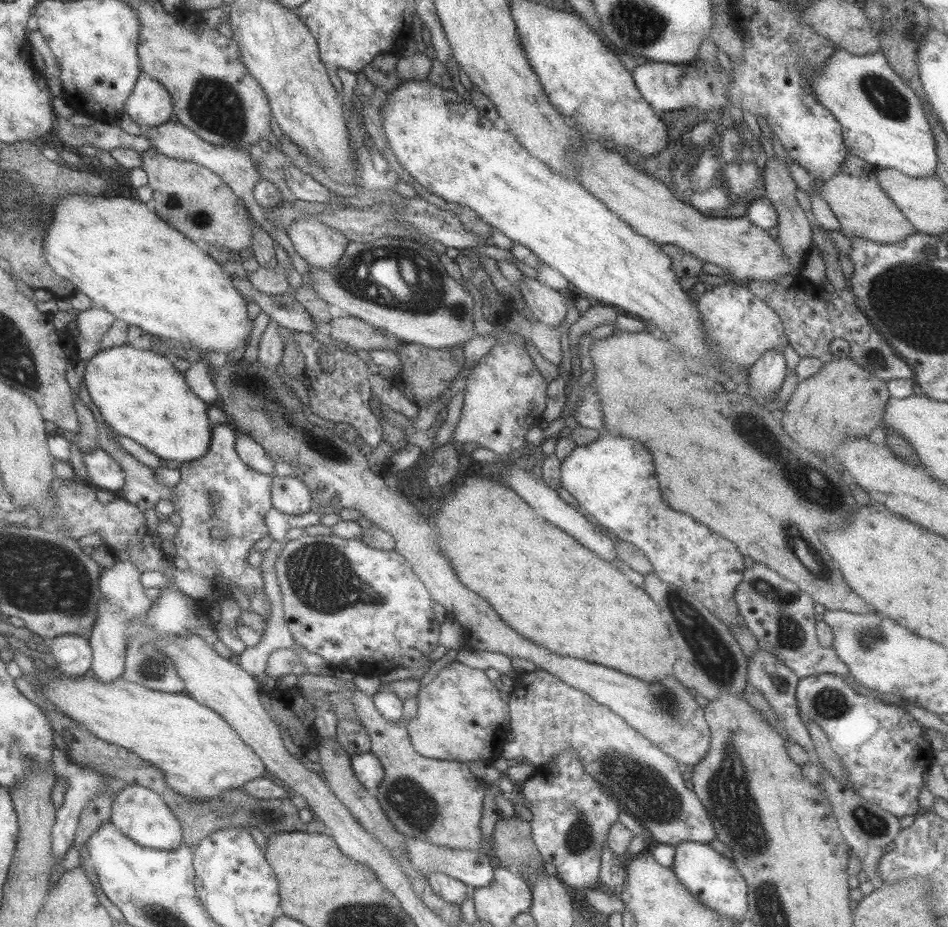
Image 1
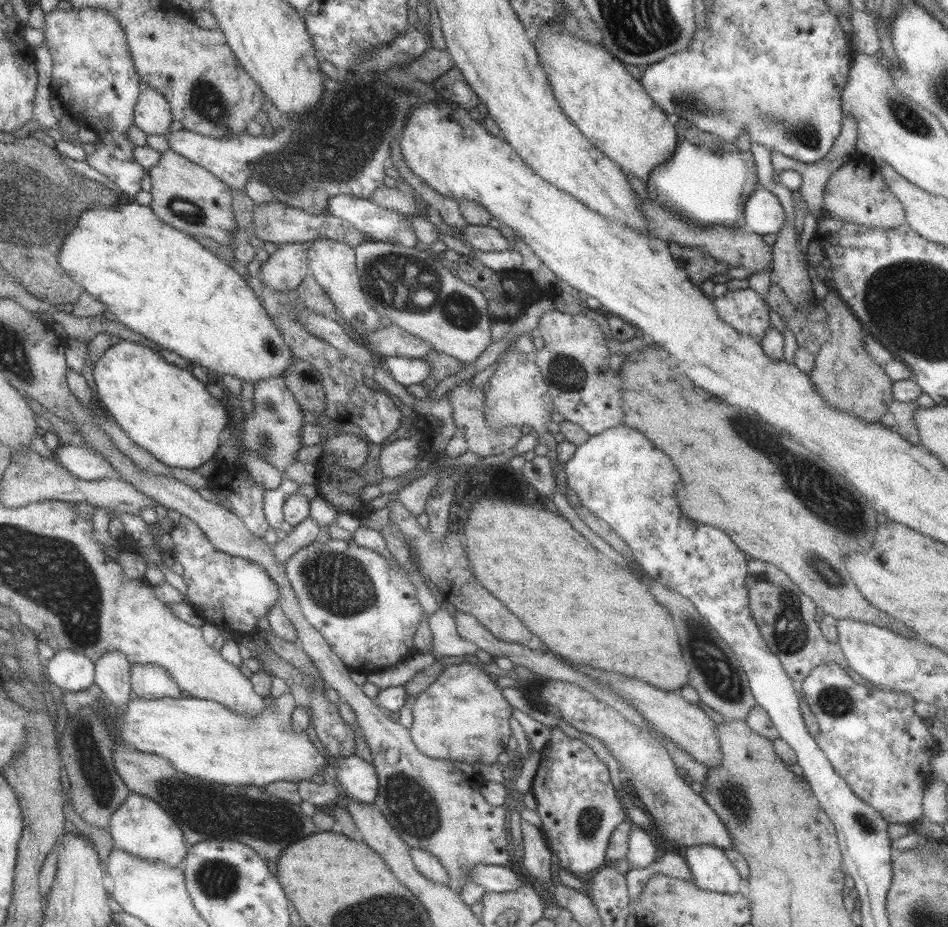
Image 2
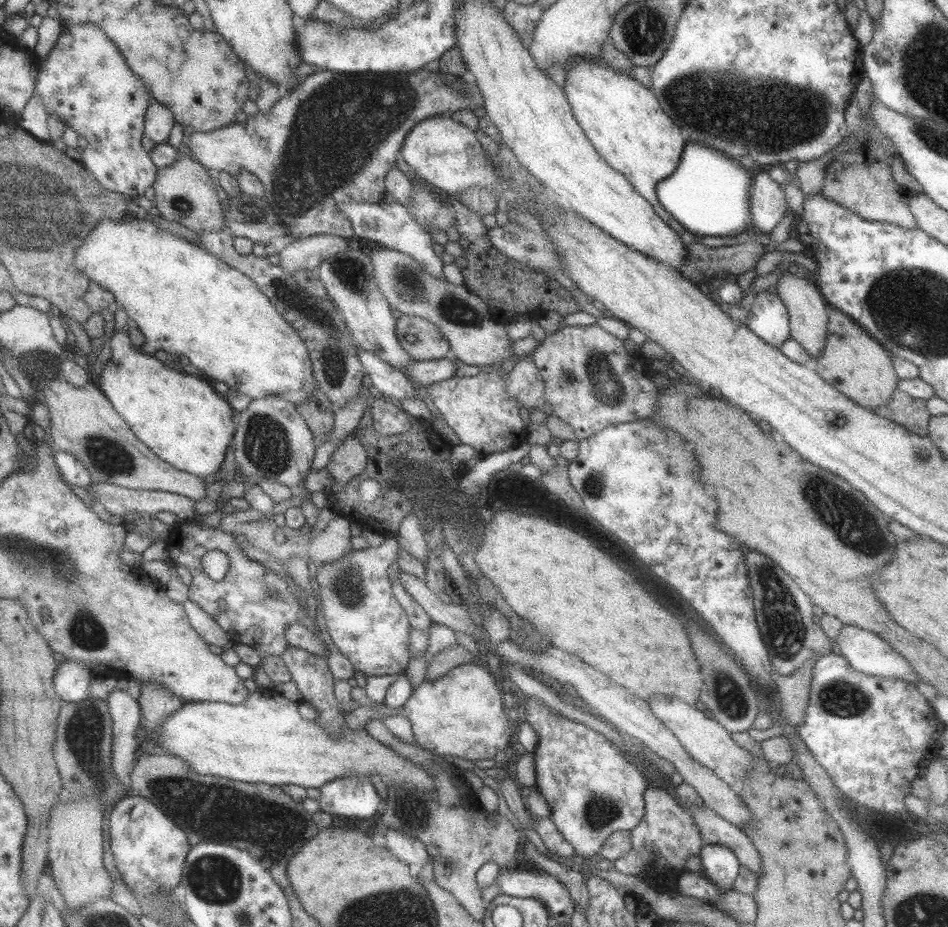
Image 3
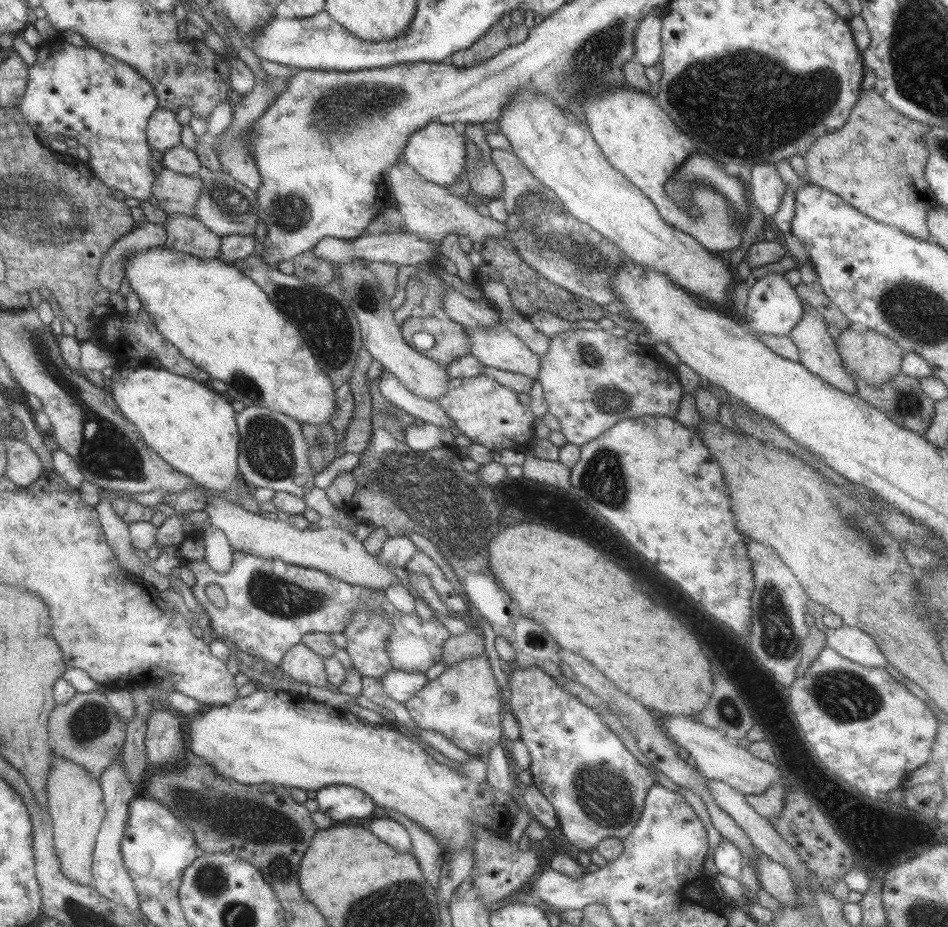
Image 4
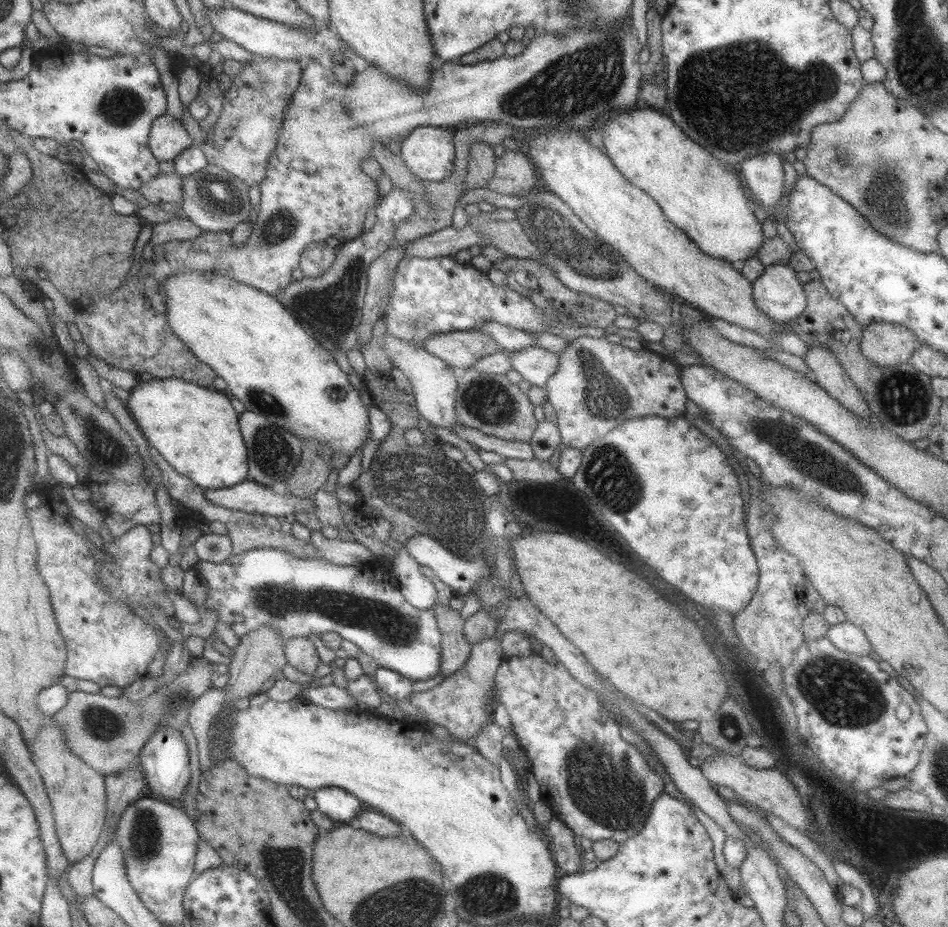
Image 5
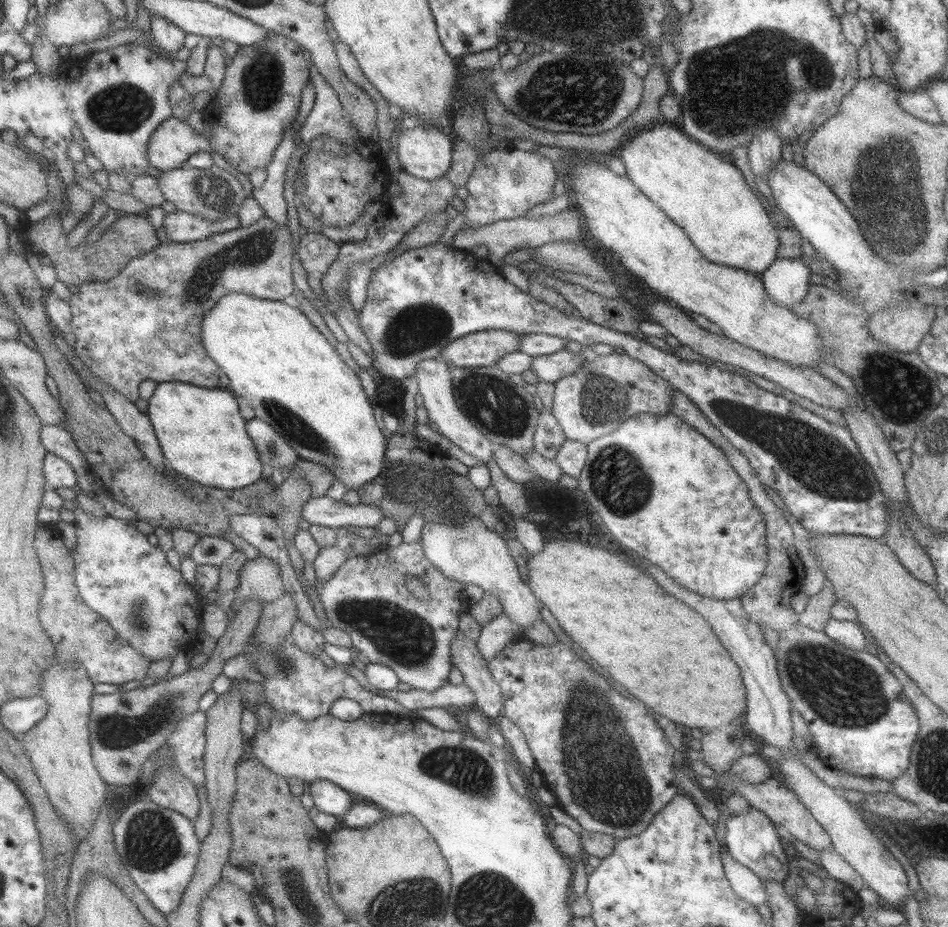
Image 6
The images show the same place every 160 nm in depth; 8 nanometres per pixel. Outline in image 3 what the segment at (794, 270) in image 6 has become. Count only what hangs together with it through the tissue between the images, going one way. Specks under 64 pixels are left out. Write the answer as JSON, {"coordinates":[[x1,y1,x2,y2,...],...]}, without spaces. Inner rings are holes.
{"coordinates":[[771,288,754,295,745,326,777,349,790,338,787,309]]}

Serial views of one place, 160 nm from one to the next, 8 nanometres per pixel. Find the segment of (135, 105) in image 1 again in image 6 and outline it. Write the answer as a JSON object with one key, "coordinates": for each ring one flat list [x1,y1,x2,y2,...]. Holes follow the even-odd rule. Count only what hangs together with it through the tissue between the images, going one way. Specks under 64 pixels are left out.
{"coordinates":[[171,117,153,130,147,144,147,162,162,172,185,168,187,158,204,151,210,151,207,140,183,121]]}

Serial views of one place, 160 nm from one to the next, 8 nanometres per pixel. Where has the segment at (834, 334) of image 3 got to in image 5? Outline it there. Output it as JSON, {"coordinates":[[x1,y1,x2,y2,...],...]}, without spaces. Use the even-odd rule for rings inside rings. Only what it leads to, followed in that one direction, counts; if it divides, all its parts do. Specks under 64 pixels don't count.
{"coordinates":[[873,322,862,327,858,345,861,354,873,364,895,366,908,362,918,342,904,326]]}

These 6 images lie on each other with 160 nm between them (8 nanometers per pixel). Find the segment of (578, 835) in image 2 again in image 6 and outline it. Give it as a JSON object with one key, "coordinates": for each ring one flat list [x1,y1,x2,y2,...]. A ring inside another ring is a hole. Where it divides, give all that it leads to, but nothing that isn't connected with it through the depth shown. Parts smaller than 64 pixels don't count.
{"coordinates":[[519,636,519,640,511,640,499,655,487,663,487,666,492,679,499,685,501,691,503,701,502,716,519,727,534,758,534,764,538,768,537,771,542,777,542,785,553,794,558,808,575,819,580,824,582,830,607,834,617,840,635,836,653,820,654,814,659,812,664,804,667,804,677,795,677,787,674,783,672,771,676,750,667,742,664,731,645,712,641,702,627,700,621,694,617,694,615,690,611,690,603,676,599,676,597,672,591,672,589,666,585,662,581,662,579,658,575,658,562,643,557,641,553,647,541,647,541,645,535,645,528,639]]}

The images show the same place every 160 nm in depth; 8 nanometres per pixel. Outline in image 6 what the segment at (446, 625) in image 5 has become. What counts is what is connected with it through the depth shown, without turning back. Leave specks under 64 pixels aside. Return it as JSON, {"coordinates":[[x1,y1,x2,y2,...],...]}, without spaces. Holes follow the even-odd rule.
{"coordinates":[[455,630,453,640,449,642,451,665,461,672,463,683,474,694,472,706,485,717,502,716,503,701,499,685,492,679,487,663,481,659,475,644]]}

